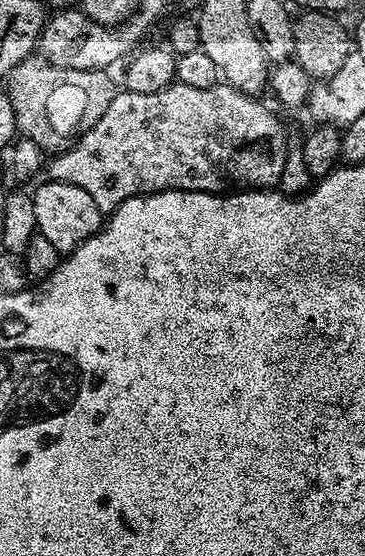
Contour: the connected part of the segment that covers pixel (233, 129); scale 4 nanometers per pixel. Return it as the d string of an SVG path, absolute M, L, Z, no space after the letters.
M175 82L156 94L136 94L125 90L119 91L117 94L109 97L107 104L110 105L99 114L98 121L90 129L87 127L79 135L78 139L74 141L69 150L49 157L48 163L44 168L45 175L52 180L80 186L80 190L85 190L88 193L92 198L92 202L96 202L96 206L103 214L114 212L128 198L147 196L153 192L217 192L222 194L227 190L237 188L242 190L273 189L282 178L288 143L286 144L286 132L282 129L281 122L260 101L261 99L237 92L236 89L231 88L225 82L214 84L208 90L196 90L192 86L184 86Z

